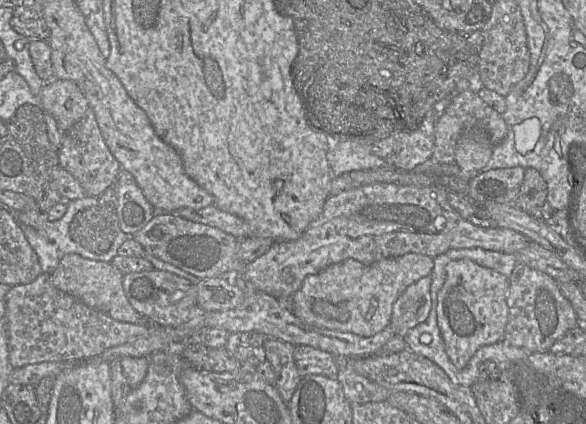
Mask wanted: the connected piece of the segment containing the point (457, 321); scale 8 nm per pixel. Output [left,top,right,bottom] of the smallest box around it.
[437,259,509,369]

